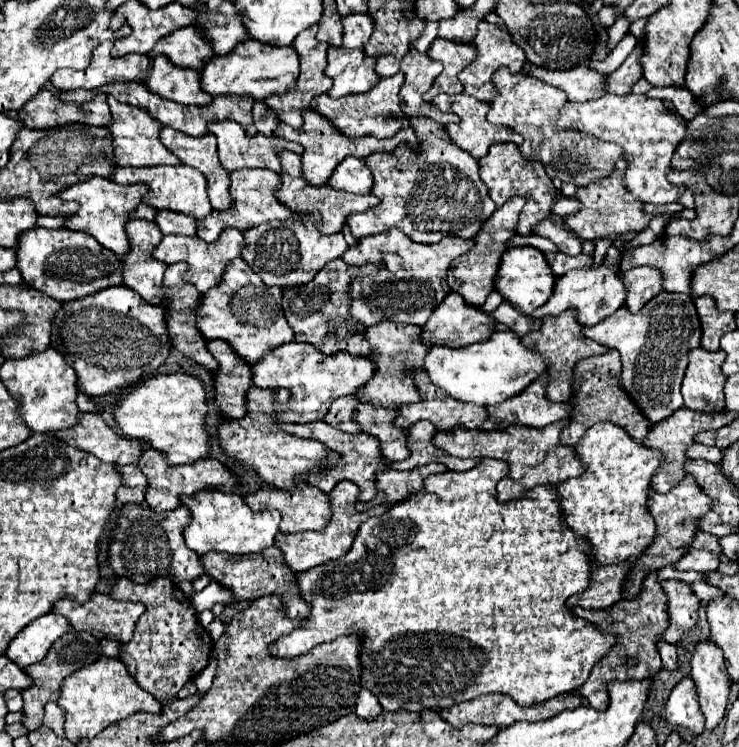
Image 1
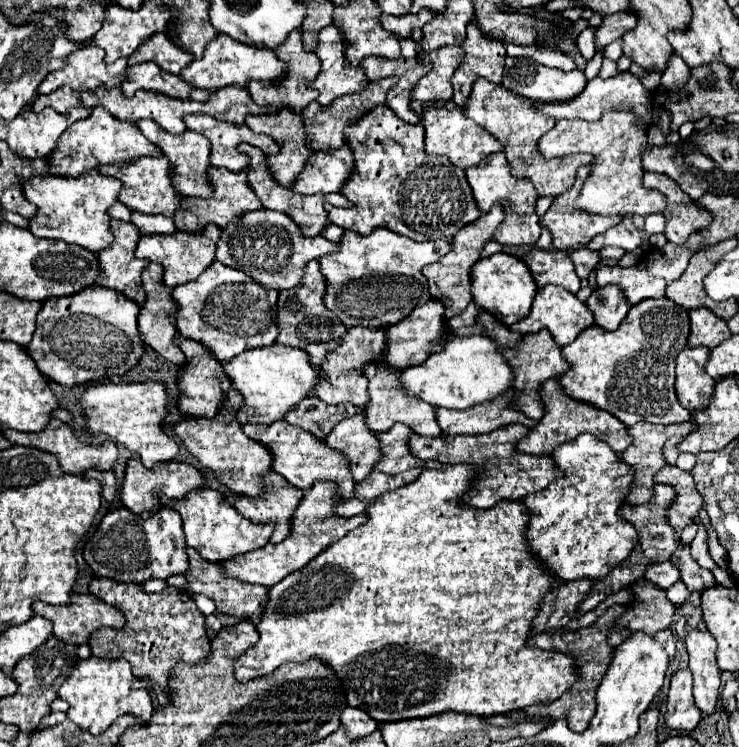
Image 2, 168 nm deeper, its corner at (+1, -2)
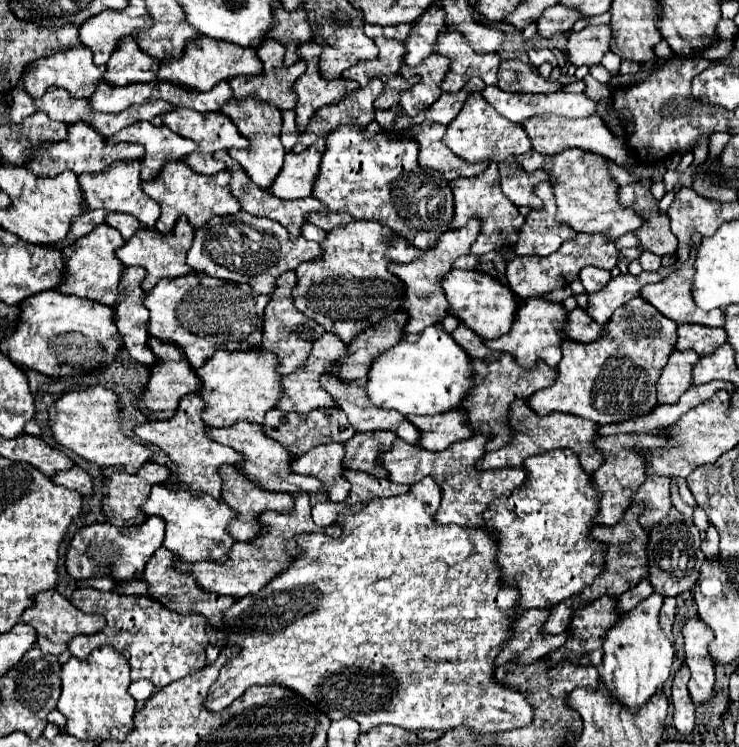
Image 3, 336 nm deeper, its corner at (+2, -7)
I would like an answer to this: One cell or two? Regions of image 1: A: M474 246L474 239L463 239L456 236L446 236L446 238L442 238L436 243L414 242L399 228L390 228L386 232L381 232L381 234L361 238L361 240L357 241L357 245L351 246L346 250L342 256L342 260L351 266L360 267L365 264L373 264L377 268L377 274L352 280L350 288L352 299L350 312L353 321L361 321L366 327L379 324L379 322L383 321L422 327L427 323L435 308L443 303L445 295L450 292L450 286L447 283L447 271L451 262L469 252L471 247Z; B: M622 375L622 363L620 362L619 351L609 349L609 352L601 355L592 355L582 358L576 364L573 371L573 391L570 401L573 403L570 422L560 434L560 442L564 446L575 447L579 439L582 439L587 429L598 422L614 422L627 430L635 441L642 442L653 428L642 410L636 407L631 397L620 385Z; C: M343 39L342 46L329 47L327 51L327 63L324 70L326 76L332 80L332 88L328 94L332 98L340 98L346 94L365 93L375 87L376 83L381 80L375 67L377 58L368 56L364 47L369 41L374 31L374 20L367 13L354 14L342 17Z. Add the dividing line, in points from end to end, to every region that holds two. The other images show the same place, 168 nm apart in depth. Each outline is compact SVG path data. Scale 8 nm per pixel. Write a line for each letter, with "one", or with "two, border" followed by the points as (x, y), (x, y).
A: one
B: one
C: one

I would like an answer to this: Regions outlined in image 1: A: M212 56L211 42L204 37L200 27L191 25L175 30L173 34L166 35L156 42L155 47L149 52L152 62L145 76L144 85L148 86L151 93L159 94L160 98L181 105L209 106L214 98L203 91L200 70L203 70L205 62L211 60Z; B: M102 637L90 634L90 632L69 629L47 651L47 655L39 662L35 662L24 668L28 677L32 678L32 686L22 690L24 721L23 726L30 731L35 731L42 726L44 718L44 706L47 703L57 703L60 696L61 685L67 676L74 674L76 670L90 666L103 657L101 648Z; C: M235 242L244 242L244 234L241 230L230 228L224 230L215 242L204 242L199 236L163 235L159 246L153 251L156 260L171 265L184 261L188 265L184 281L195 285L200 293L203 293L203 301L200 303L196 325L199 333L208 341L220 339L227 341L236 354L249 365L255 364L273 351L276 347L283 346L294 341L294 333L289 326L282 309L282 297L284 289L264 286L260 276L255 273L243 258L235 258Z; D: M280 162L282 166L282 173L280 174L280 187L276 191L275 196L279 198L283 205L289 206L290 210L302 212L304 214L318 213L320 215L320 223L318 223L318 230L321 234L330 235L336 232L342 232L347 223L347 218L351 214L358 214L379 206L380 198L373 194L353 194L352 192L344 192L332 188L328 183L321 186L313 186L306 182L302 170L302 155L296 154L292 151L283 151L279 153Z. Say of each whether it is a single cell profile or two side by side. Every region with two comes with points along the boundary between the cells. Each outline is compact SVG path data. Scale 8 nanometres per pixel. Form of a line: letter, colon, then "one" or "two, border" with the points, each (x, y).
A: two, border (151, 58), (162, 54), (180, 67), (191, 67), (199, 71)
B: one
C: two, border (234, 257), (226, 265), (219, 283), (203, 293)
D: one

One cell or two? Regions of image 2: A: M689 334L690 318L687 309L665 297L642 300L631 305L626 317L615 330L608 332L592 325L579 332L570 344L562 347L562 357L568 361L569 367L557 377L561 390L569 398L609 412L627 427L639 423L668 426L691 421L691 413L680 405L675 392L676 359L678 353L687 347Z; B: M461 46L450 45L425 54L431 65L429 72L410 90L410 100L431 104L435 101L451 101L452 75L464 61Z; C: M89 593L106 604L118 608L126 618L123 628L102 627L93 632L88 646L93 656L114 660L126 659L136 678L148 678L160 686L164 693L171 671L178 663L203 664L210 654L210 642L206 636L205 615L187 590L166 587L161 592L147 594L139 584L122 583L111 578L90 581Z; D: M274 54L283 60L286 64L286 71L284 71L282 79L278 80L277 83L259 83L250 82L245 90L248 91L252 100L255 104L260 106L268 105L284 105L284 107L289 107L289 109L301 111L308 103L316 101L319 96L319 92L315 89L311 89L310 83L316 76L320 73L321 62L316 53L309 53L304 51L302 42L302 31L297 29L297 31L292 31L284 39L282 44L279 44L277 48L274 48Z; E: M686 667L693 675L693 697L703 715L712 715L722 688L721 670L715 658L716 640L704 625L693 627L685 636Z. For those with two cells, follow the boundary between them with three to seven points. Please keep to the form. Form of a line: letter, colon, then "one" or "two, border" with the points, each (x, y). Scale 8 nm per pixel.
A: one
B: one
C: one
D: one
E: one

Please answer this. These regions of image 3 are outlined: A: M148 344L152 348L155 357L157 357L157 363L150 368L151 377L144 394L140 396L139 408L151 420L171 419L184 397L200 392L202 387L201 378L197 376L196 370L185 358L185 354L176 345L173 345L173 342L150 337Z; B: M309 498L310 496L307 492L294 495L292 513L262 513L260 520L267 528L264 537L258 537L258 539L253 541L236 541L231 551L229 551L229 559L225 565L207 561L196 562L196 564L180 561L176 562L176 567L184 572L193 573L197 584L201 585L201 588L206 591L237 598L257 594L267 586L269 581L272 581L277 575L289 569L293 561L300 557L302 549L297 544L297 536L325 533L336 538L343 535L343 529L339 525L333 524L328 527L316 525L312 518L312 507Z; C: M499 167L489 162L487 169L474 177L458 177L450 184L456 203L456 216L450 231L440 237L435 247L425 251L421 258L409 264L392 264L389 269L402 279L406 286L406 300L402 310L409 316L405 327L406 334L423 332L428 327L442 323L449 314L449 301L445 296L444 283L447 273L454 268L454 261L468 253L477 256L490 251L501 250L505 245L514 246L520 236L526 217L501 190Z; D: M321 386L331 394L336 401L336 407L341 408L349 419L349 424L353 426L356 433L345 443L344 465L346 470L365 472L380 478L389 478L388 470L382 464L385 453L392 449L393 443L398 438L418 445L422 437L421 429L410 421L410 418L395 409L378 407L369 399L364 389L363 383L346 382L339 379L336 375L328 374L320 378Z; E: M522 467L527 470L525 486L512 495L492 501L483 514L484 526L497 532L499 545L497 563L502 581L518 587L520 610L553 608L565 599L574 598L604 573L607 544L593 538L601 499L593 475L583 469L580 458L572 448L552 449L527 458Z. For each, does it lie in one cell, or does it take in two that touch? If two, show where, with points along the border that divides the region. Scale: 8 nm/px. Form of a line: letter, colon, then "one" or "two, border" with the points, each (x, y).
A: one
B: one
C: two, border (451, 227), (462, 226), (472, 217), (481, 219), (482, 224), (470, 252)
D: two, border (356, 433), (387, 429), (392, 430), (398, 437)
E: one

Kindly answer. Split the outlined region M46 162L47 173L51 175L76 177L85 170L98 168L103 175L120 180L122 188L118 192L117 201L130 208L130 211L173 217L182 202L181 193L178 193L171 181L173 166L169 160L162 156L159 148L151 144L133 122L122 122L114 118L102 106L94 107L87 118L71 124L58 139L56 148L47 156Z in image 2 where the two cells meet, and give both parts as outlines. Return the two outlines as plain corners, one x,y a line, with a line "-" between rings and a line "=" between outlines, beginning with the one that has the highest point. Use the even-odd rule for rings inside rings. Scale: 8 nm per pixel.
98,106
94,107
87,118
71,124
62,133
56,148
47,156
47,173
76,177
85,170
97,169
105,164
130,163
137,158
161,156
159,148
151,144
133,122
122,122
=
164,156
137,158
130,163
105,164
99,166
98,169
103,175
120,180
122,188
118,192
117,201
130,208
130,211
173,217
181,205
183,197
171,181
173,166

